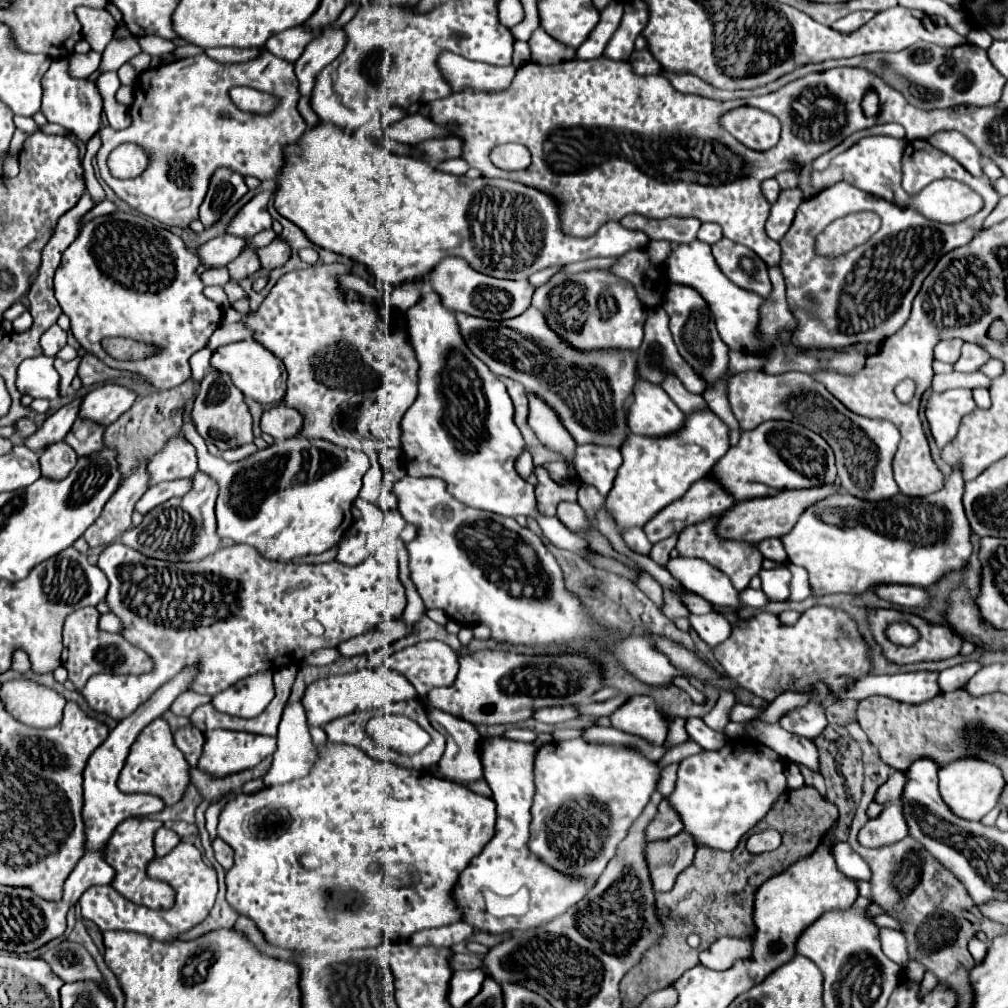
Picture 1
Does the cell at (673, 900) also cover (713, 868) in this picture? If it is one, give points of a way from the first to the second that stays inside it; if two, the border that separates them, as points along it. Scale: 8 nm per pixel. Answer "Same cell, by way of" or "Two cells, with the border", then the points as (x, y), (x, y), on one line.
Same cell, by way of (693, 878)

